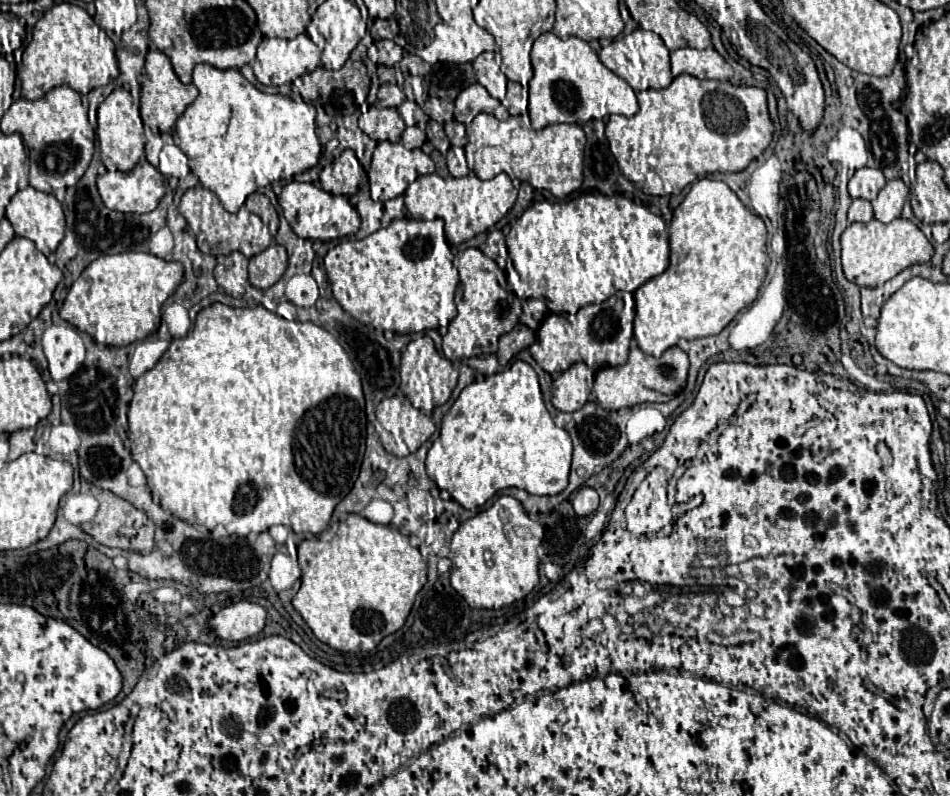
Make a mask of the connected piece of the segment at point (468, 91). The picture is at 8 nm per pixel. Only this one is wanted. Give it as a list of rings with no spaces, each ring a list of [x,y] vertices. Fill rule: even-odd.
[[[472,84],[468,88],[464,88],[458,98],[456,98],[456,110],[454,110],[454,118],[462,124],[470,124],[474,120],[474,116],[478,116],[480,112],[488,112],[494,114],[498,120],[506,120],[510,114],[508,110],[500,104],[500,100],[492,98],[484,86],[480,84]]]

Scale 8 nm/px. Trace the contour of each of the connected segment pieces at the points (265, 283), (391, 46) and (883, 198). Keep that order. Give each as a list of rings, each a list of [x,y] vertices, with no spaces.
[[[272,244],[264,252],[250,258],[250,284],[256,288],[270,288],[282,278],[286,268],[286,248],[282,248],[280,244]]]
[[[378,40],[376,42],[378,48],[378,63],[384,66],[394,66],[402,60],[402,48],[398,44],[394,44],[394,40]]]
[[[888,180],[886,186],[878,192],[878,198],[872,202],[876,220],[892,222],[902,214],[902,206],[908,198],[908,186],[902,180]]]

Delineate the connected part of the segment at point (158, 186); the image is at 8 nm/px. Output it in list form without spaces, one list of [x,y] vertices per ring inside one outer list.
[[[146,158],[132,172],[106,172],[98,176],[102,202],[118,212],[152,212],[166,194],[166,178]]]

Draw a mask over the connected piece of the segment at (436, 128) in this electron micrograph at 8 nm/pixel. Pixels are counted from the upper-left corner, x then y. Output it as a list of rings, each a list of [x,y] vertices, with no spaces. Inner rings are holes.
[[[430,120],[426,127],[426,137],[428,142],[441,154],[447,154],[450,148],[450,142],[444,132],[443,127],[434,120]]]

